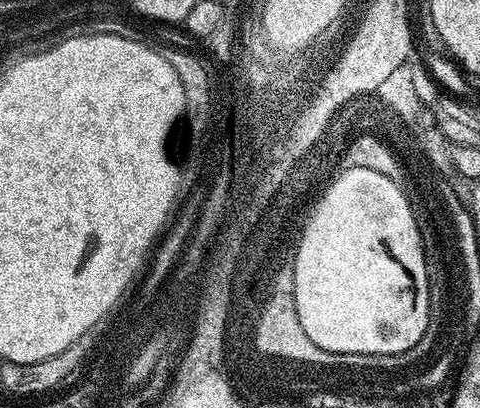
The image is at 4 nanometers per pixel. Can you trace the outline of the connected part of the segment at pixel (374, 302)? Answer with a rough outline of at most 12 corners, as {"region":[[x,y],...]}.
{"region":[[331,177],[296,313],[334,353],[408,352],[429,322],[409,200]]}

